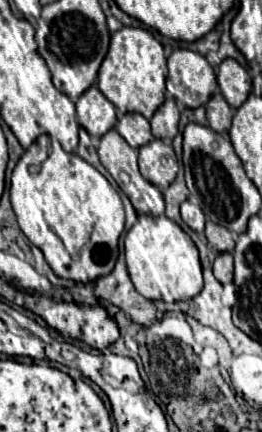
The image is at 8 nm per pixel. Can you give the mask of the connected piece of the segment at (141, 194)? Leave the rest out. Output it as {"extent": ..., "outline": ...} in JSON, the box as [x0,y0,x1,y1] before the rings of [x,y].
{"extent":[99,130,165,216],"outline":[[[109,130],[103,138],[101,138],[101,144],[99,144],[99,158],[101,158],[101,164],[109,170],[109,174],[113,176],[113,180],[119,184],[119,188],[129,196],[133,208],[137,210],[137,214],[147,214],[147,216],[161,216],[165,212],[165,202],[163,202],[163,194],[157,186],[153,186],[151,182],[147,182],[139,168],[137,168],[137,152],[115,132],[115,130]]]}

